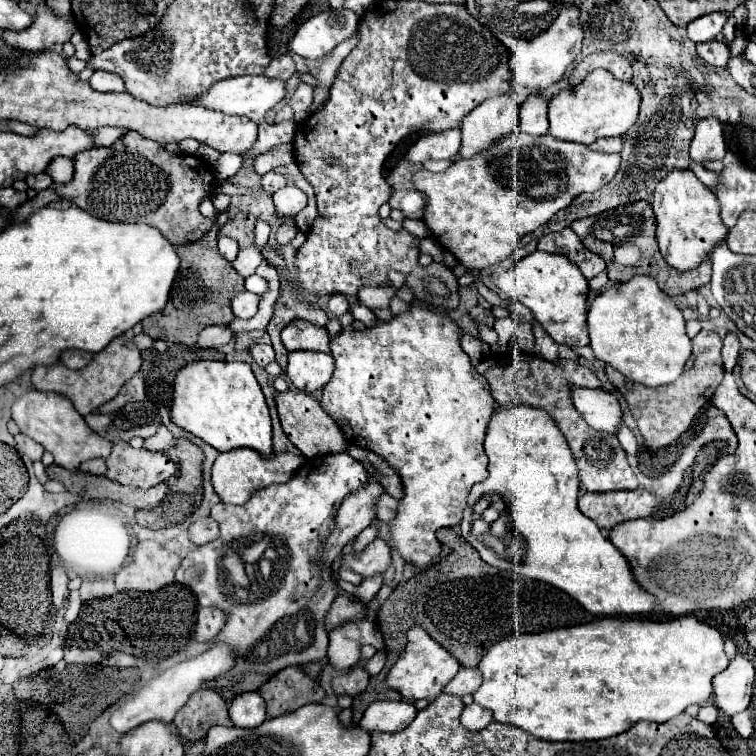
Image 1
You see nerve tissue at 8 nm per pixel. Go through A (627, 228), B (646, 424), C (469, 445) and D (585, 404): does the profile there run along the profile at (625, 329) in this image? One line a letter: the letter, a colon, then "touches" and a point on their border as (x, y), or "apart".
A: touches (650, 277)
B: touches (664, 384)
C: apart
D: apart

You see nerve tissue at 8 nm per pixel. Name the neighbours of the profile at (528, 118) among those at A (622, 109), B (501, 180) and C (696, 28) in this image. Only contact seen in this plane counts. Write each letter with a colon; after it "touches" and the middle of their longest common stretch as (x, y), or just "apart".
A: touches (548, 118)
B: touches (531, 135)
C: apart

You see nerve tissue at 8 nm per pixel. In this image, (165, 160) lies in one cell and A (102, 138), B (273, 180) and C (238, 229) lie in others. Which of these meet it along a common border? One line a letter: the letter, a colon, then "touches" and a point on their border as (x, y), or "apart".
A: touches (113, 143)
B: apart
C: apart

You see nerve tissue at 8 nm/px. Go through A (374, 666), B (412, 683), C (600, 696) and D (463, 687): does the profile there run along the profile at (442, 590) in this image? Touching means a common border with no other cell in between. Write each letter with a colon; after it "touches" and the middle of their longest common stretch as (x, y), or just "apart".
A: touches (385, 657)
B: touches (432, 639)
C: touches (533, 632)
D: touches (468, 666)

